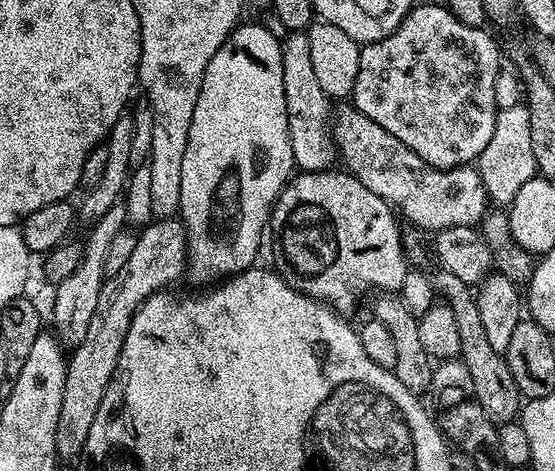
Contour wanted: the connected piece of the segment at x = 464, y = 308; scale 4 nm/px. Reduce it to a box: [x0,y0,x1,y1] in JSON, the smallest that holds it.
[432,271,524,426]

